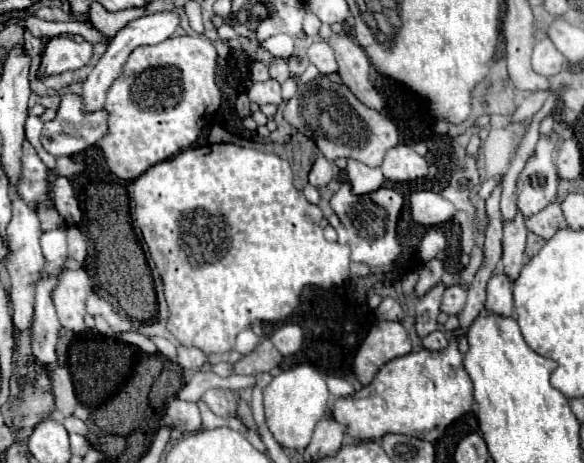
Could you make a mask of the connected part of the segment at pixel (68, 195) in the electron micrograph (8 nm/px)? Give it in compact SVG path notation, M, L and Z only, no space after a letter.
M58 177L58 181L54 183L54 205L66 217L66 221L70 225L78 225L80 223L78 201L76 201L72 185L70 185L70 181L66 177Z

